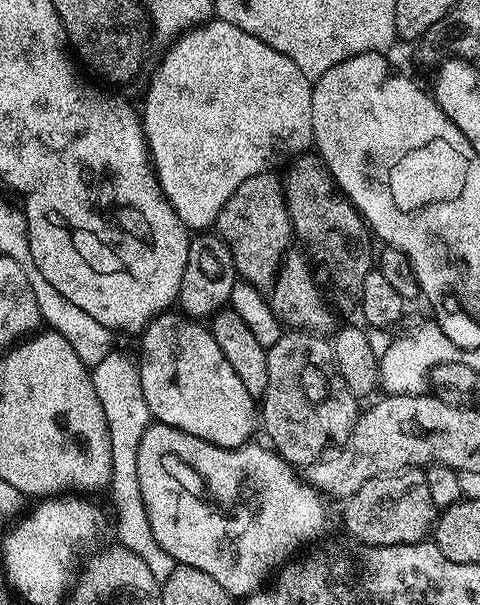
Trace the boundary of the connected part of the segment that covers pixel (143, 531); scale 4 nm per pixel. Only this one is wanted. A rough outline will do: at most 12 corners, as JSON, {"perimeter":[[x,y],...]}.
{"perimeter":[[137,360],[91,368],[110,429],[116,535],[158,581],[174,560],[154,541],[136,454],[153,422]]}

